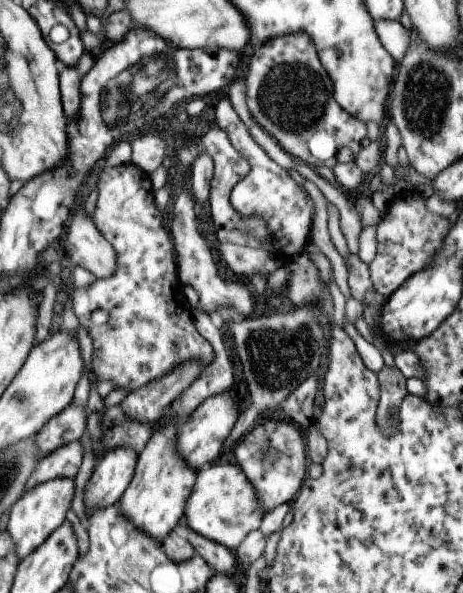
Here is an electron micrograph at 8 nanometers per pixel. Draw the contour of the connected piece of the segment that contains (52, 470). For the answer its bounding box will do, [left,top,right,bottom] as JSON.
[25,439,82,493]

